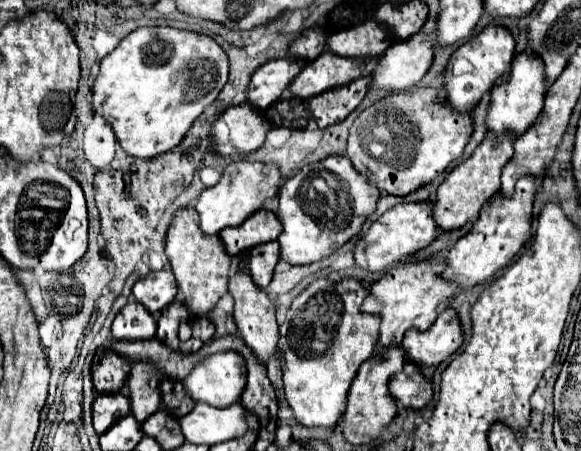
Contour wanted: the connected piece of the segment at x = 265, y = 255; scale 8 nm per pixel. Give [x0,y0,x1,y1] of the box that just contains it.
[246,240,280,288]

